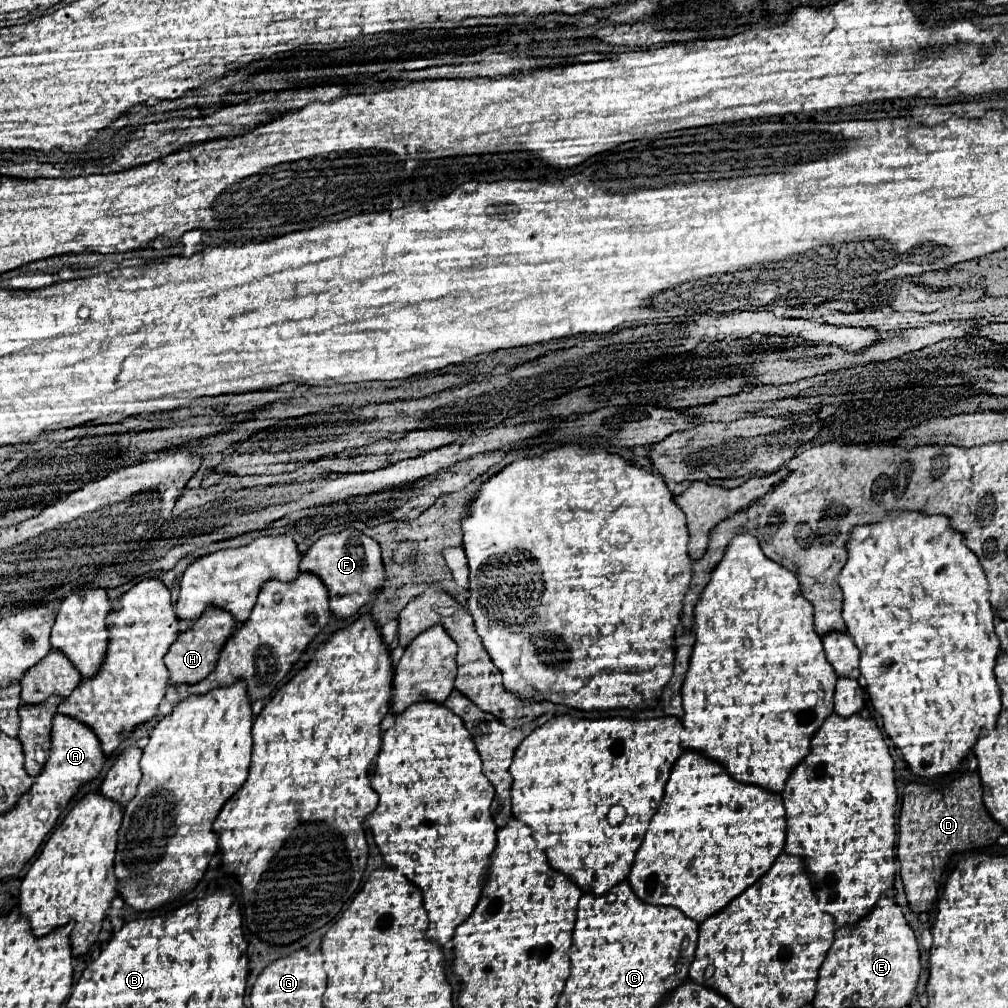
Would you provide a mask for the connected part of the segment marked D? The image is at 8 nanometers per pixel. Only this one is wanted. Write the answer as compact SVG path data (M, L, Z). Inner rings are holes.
M978 772L960 774L944 790L932 790L928 784L908 784L898 818L898 860L910 910L920 914L934 908L952 854L992 846L1002 834L1004 828L984 808Z

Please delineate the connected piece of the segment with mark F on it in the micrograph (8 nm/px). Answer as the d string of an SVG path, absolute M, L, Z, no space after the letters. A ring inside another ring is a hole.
M340 532L322 536L306 556L302 556L300 572L316 574L324 586L330 592L330 610L336 618L346 620L350 616L356 616L360 608L374 602L374 592L382 590L386 572L380 556L380 546L376 540L356 532Z

